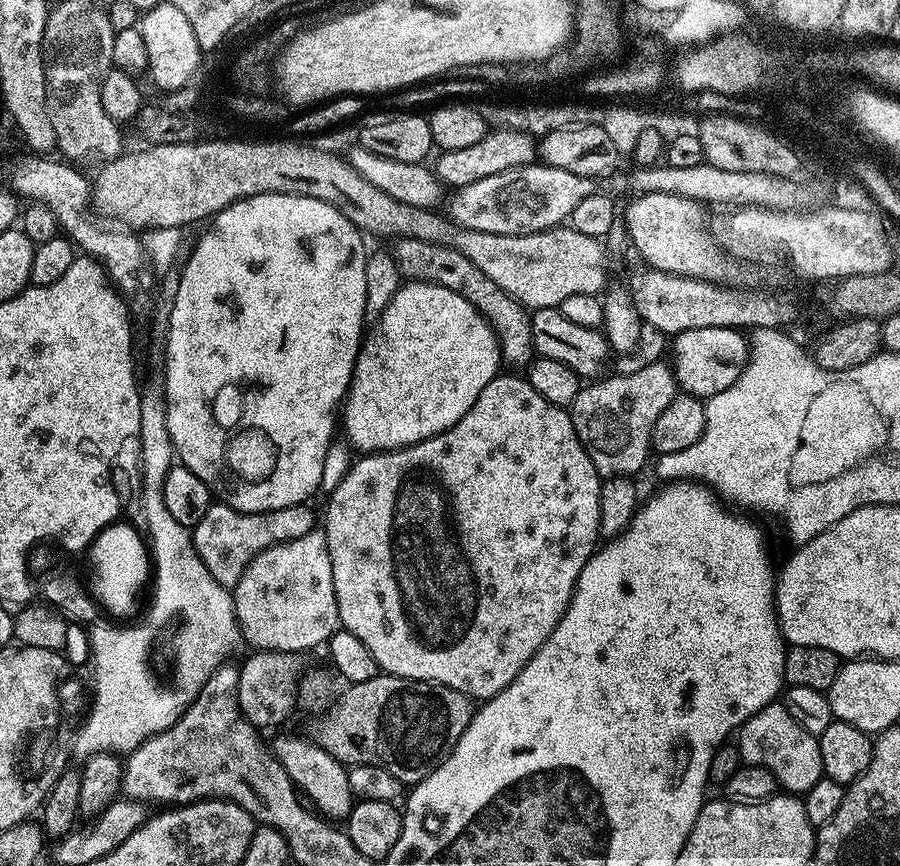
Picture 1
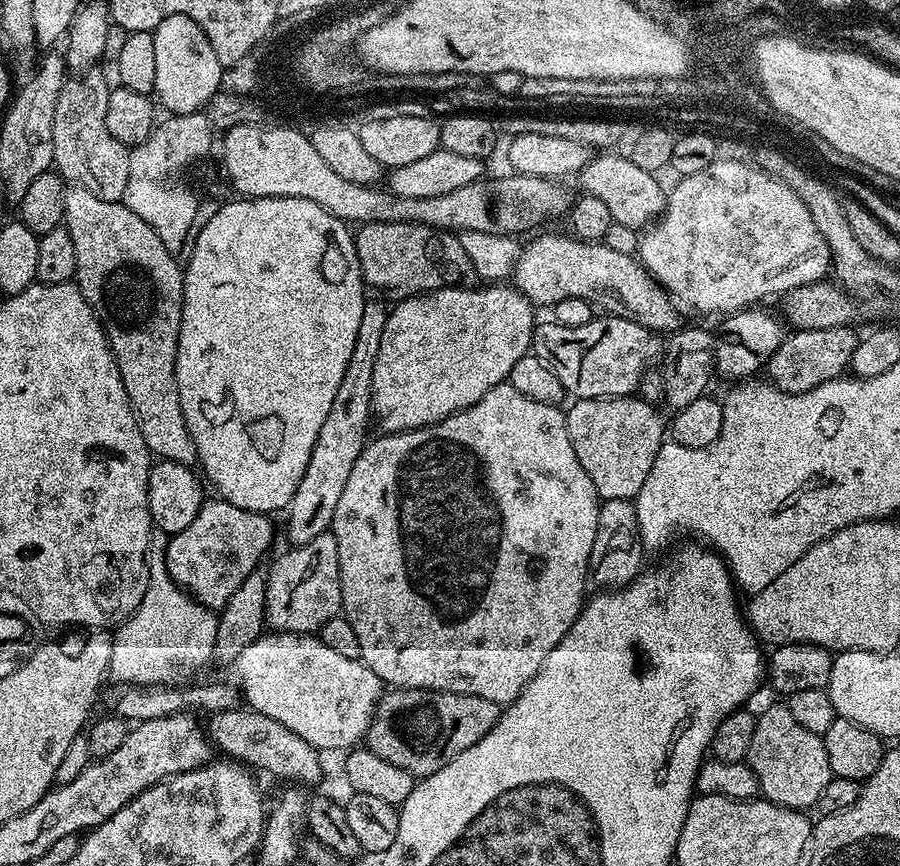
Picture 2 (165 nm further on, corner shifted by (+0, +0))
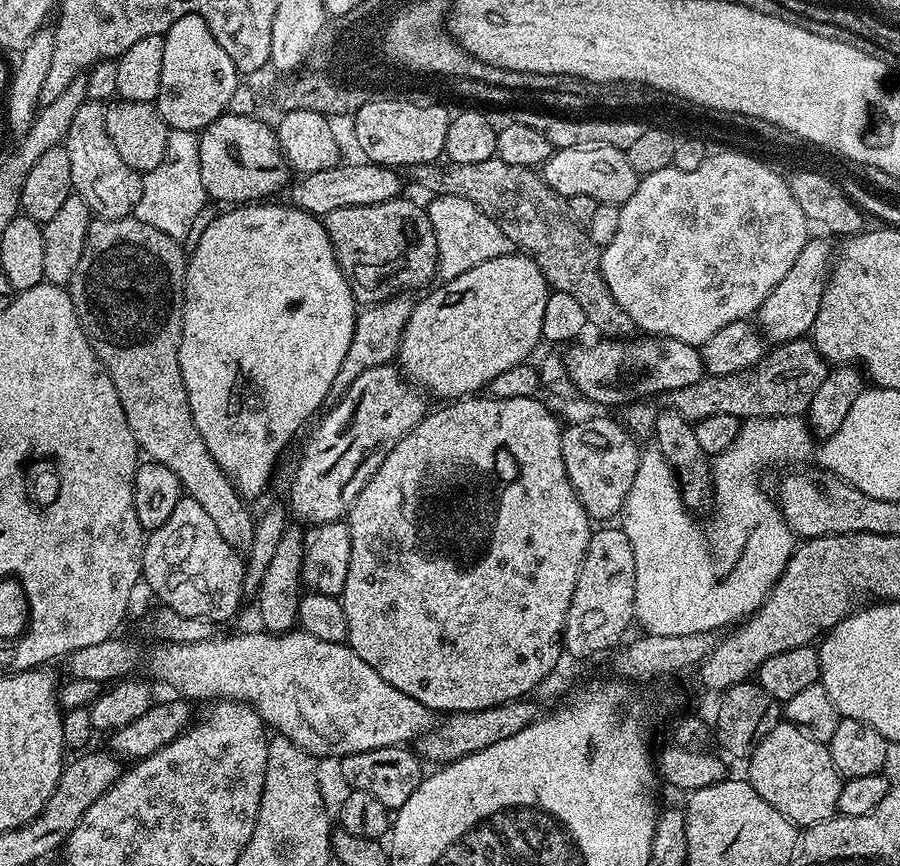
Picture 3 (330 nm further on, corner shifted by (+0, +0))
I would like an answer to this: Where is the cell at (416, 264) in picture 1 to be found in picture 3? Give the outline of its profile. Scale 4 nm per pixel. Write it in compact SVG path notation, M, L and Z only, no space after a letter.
M404 199L387 200L370 206L346 206L342 210L330 210L323 217L322 223L332 243L336 261L340 264L342 274L348 279L357 305L380 304L391 296L411 293L411 288L427 289L433 283L431 280L437 279L439 248L434 226L423 207L419 208L414 201Z

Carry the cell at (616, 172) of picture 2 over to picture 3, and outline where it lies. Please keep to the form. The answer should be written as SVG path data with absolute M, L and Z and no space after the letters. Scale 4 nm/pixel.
M605 144L555 149L542 166L542 177L560 196L585 196L594 198L597 204L625 204L641 182L634 166L630 166L627 151Z

